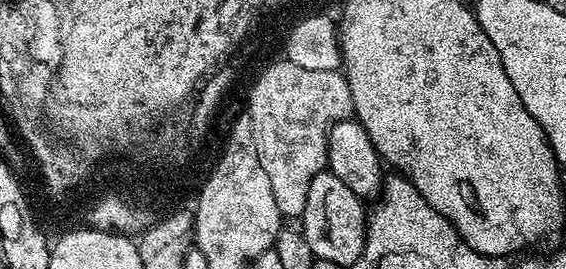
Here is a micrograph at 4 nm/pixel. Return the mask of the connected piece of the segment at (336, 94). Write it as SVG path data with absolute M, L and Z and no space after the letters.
M286 60L282 67L274 68L262 77L262 82L258 84L258 88L255 88L254 123L249 126L249 129L256 142L256 154L260 158L260 166L264 166L264 174L268 174L268 182L272 182L272 198L276 198L276 206L282 211L283 217L301 217L306 191L312 178L327 167L326 135L330 133L331 126L337 120L347 119L353 111L352 94L341 71L304 70L304 66L296 66L290 60Z

